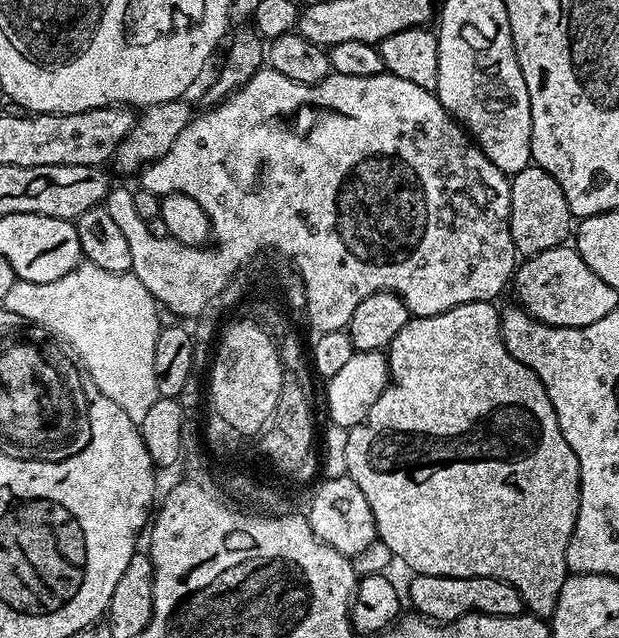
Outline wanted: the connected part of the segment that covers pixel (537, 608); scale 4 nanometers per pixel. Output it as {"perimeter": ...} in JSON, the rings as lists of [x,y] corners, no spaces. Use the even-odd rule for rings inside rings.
{"perimeter":[[[474,301],[466,305],[458,305],[446,313],[438,313],[430,317],[412,317],[409,318],[406,325],[402,325],[402,329],[394,337],[394,341],[386,348],[388,374],[390,376],[388,386],[381,393],[381,396],[378,397],[377,401],[374,402],[373,407],[369,410],[368,416],[348,432],[348,440],[346,441],[347,476],[354,481],[354,485],[358,485],[358,489],[362,489],[362,494],[365,495],[366,502],[370,505],[370,513],[374,513],[378,539],[389,547],[397,560],[401,559],[409,567],[409,572],[418,575],[441,575],[442,577],[498,577],[502,581],[514,585],[514,589],[518,589],[525,608],[531,614],[537,617],[548,617],[551,616],[554,605],[558,605],[558,593],[562,589],[565,579],[570,574],[566,565],[566,545],[570,545],[570,537],[574,533],[574,525],[578,517],[578,505],[580,504],[580,466],[578,465],[578,457],[574,457],[574,449],[570,449],[570,445],[566,445],[566,437],[562,437],[560,426],[558,425],[558,417],[554,413],[554,405],[550,405],[550,397],[546,393],[542,381],[538,381],[536,374],[530,369],[526,369],[526,365],[522,365],[522,361],[510,357],[510,353],[500,336],[500,311],[498,307],[495,307],[496,305],[492,301],[486,303]]]}

